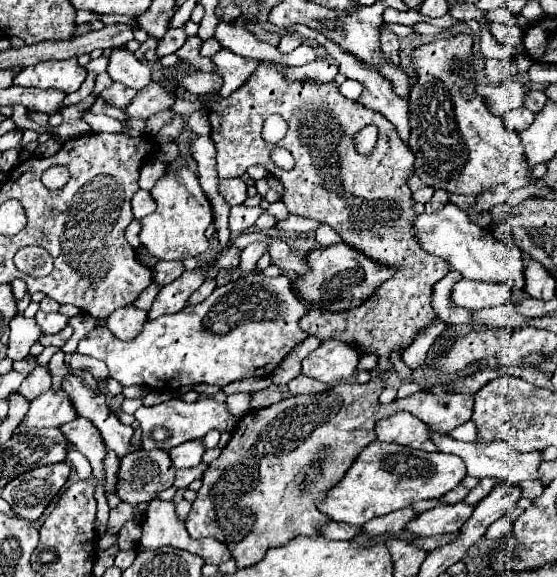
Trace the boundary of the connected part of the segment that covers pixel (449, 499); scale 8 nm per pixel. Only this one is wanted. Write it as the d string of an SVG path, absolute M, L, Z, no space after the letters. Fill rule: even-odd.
M458 485L454 491L448 491L440 501L442 503L448 503L448 505L452 505L452 503L460 503L460 501L464 501L464 497L468 495L468 489L464 487L464 485Z

